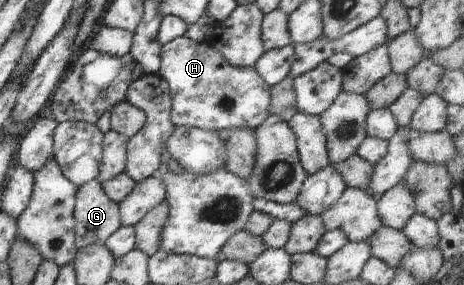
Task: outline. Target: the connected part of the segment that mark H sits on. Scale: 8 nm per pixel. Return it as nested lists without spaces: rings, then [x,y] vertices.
[[[187,36],[162,46],[157,73],[168,84],[172,97],[171,123],[205,131],[248,129],[255,131],[270,116],[271,86],[249,68],[236,68],[207,42],[192,42]]]

